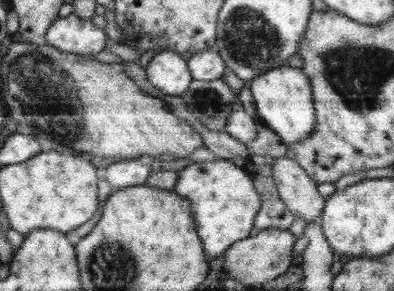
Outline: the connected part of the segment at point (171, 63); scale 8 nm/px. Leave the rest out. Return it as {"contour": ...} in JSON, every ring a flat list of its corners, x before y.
{"contour":[[173,51,156,54,144,68,148,83,167,96,181,96,194,81,187,60]]}

